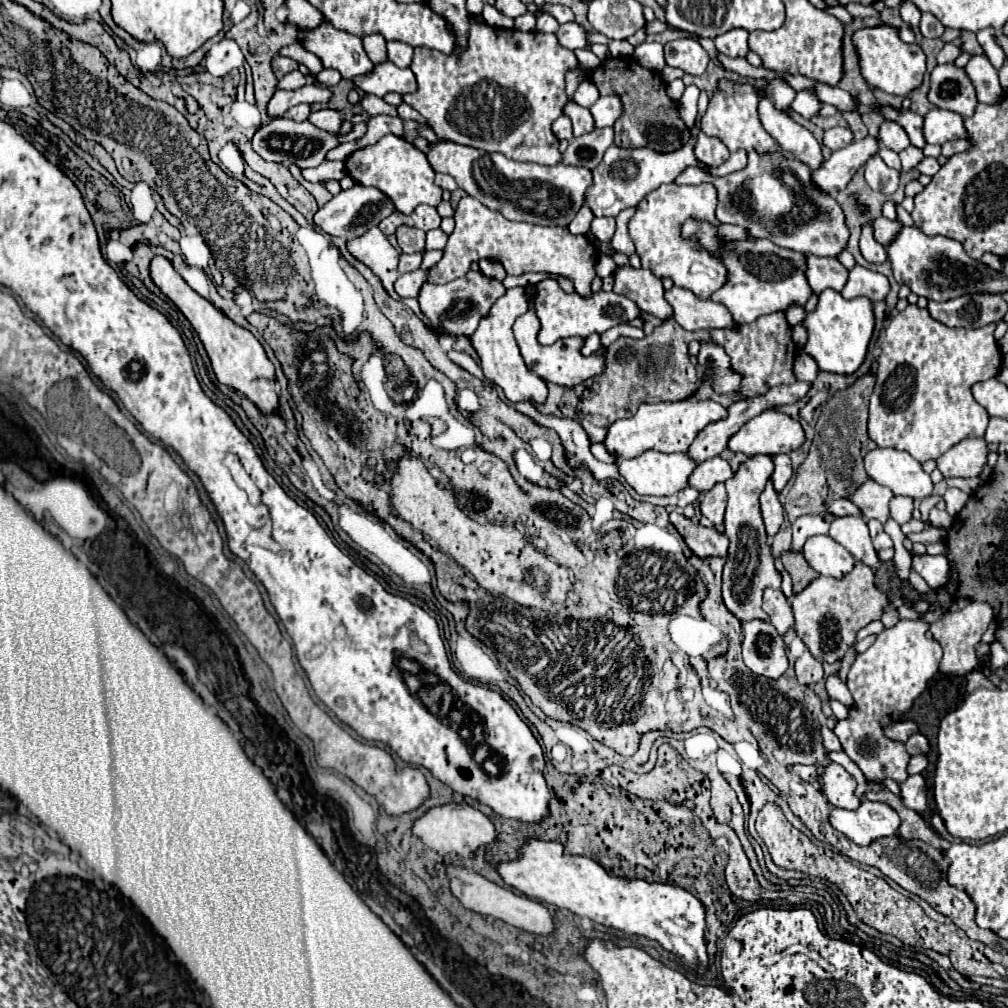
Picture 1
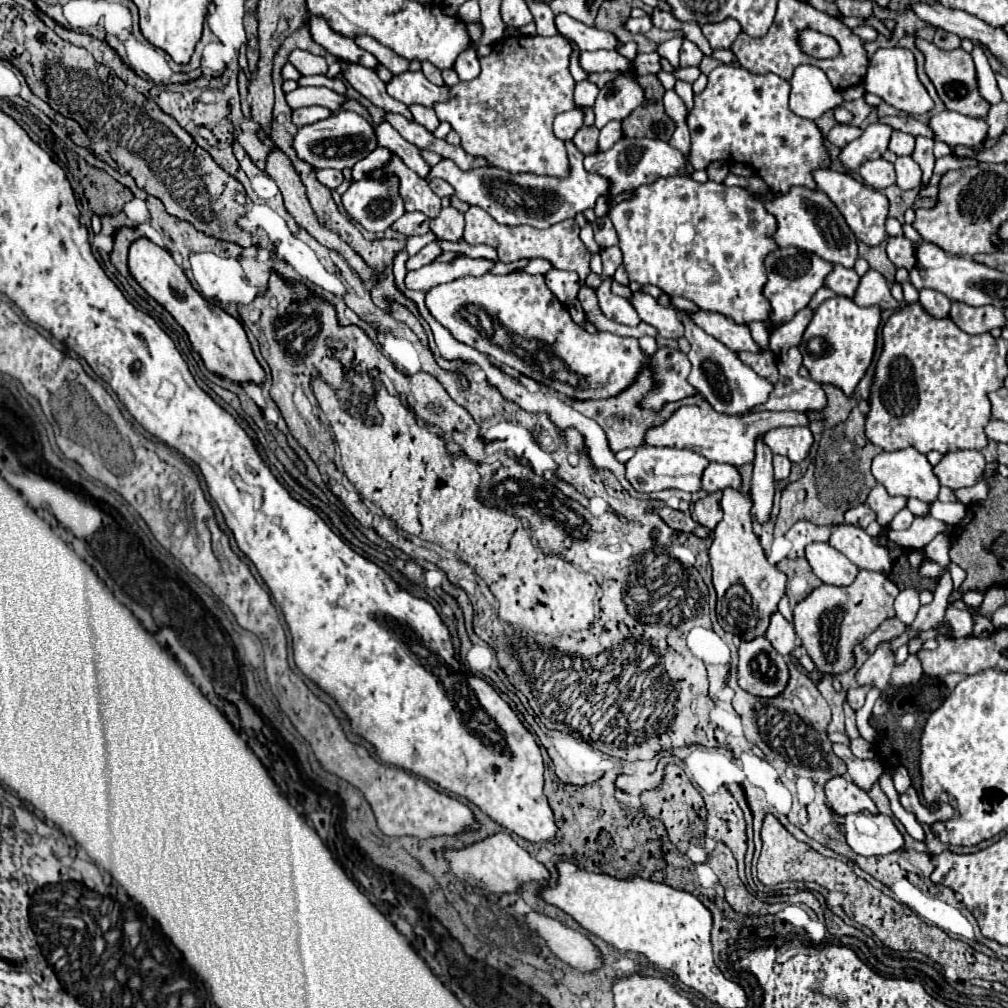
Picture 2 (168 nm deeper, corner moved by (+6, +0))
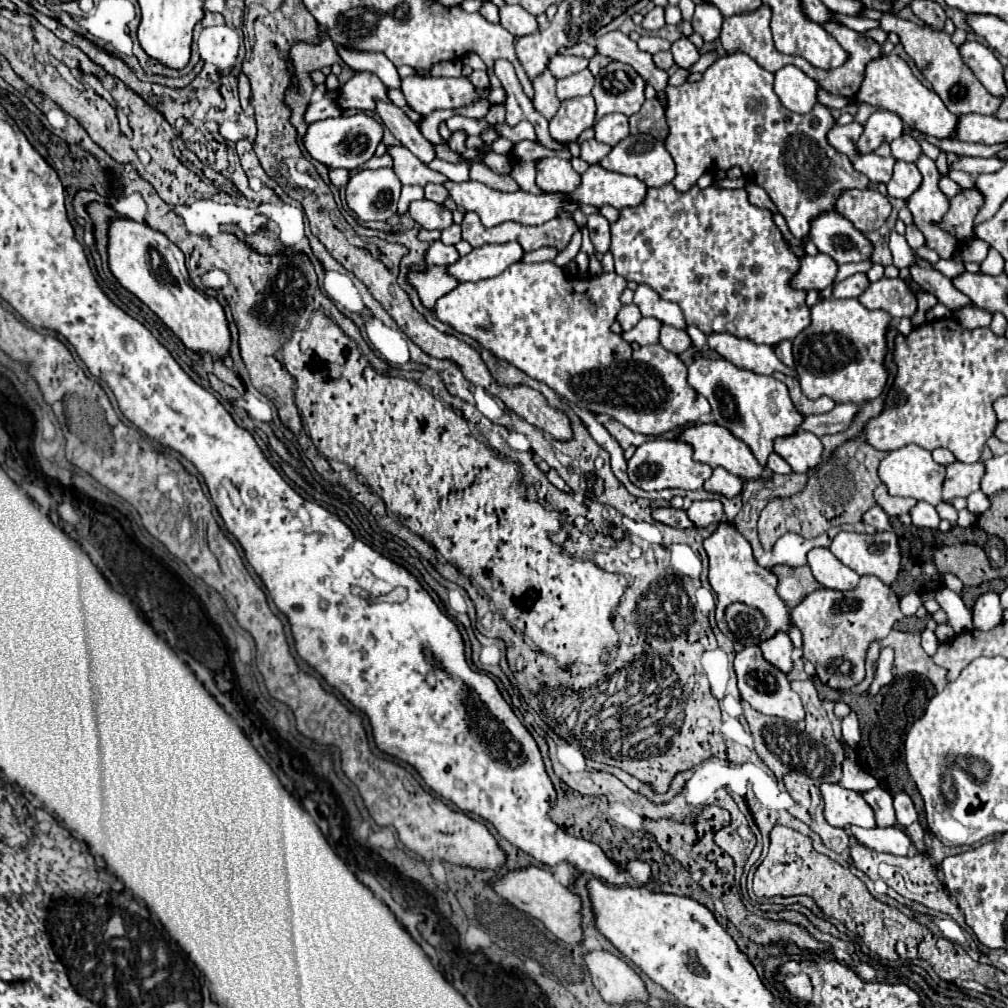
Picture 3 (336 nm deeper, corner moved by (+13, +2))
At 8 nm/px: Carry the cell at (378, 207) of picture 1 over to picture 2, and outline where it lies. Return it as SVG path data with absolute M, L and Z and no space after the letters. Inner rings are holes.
M394 175L354 181L342 195L342 203L348 215L372 233L388 229L406 213L404 201L398 193L398 179L394 179Z

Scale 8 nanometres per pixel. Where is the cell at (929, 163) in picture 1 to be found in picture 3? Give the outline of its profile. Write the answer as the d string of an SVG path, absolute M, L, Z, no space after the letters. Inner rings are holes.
M961 155L961 157L957 157L957 161L951 163L949 169L967 171L967 173L971 173L973 177L977 177L977 175L983 175L983 173L995 173L995 171L999 171L1003 165L1005 165L1005 161L999 159L999 157L983 159L983 157L965 157L965 155Z

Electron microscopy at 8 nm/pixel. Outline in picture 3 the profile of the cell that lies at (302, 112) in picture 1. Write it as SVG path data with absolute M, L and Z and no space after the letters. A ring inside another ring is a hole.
M335 91L327 93L327 99L321 99L317 103L309 103L307 111L305 111L305 123L313 123L313 121L321 121L327 117L339 117L343 111L335 105Z

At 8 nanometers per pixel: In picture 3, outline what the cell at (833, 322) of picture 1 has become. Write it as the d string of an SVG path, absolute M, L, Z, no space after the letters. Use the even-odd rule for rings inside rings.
M827 299L819 301L811 307L811 323L793 339L793 357L795 371L801 381L801 389L809 399L817 399L821 395L831 397L835 403L863 403L875 399L887 381L887 371L883 367L885 359L885 331L891 323L891 315L877 309L865 309L857 299Z

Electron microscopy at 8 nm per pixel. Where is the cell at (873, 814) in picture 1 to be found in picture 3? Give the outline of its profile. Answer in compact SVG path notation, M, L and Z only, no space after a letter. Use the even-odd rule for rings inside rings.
M851 825L849 831L851 831L851 835L861 845L865 845L867 849L873 849L873 851L907 855L907 851L911 847L911 839L899 827L873 827L873 829L863 829L863 827Z

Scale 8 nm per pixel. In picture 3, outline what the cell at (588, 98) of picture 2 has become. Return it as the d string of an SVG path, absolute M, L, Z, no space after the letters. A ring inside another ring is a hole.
M589 69L557 81L557 97L561 101L571 99L571 97L579 97L579 95L589 95L591 89L593 89L593 75Z

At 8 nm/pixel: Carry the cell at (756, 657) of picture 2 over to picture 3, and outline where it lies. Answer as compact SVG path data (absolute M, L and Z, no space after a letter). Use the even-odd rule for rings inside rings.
M749 645L743 647L737 655L735 655L735 665L733 665L735 673L737 673L737 685L739 685L739 693L741 697L759 713L765 715L777 715L783 717L787 721L801 721L803 719L803 705L799 695L789 687L789 679L781 669L775 669L761 653L761 649L757 645Z

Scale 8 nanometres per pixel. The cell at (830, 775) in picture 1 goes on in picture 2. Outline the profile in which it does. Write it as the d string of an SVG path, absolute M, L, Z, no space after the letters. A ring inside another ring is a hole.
M834 777L826 783L826 797L828 805L838 815L850 815L850 813L862 813L868 811L870 815L878 815L878 809L870 795L854 783L850 783L846 777Z

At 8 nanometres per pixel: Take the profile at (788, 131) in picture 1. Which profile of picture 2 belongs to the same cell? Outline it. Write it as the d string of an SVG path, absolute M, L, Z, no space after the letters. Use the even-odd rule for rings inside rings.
M818 169L814 171L814 181L818 185L818 189L822 193L826 193L830 197L830 201L838 207L838 211L844 215L848 227L854 231L854 235L868 243L868 245L880 245L882 241L886 241L886 219L888 219L888 197L882 195L876 189L866 187L864 183L852 179L850 175L842 175L838 171L832 169Z

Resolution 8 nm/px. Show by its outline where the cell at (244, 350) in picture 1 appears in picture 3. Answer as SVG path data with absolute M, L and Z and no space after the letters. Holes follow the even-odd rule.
M131 219L111 221L109 269L125 289L139 297L183 341L187 349L221 361L229 357L231 331L223 307L215 297L197 291L189 283L185 255L163 233Z

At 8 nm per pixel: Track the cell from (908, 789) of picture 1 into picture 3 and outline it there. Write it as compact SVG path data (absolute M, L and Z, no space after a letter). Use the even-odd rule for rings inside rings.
M897 793L895 797L893 797L893 805L895 805L895 813L897 813L897 823L901 825L901 827L909 827L911 823L915 823L917 821L917 811L915 811L915 807L913 807L913 801L911 801L911 797L907 795L907 793Z

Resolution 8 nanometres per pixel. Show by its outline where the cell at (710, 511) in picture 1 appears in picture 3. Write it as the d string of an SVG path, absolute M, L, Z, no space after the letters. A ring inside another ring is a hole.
M717 499L693 501L691 507L687 509L687 515L697 527L713 527L723 517L723 505Z

